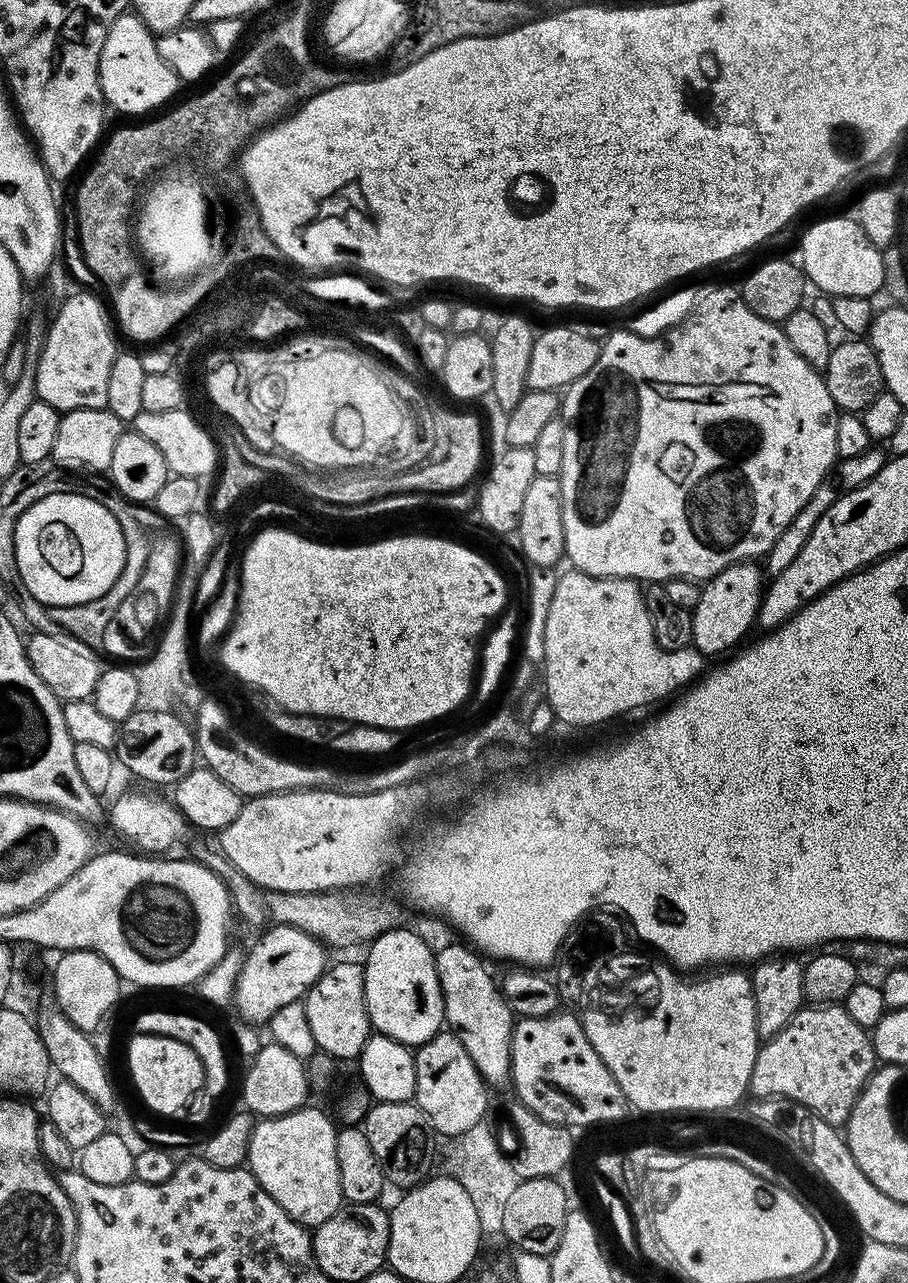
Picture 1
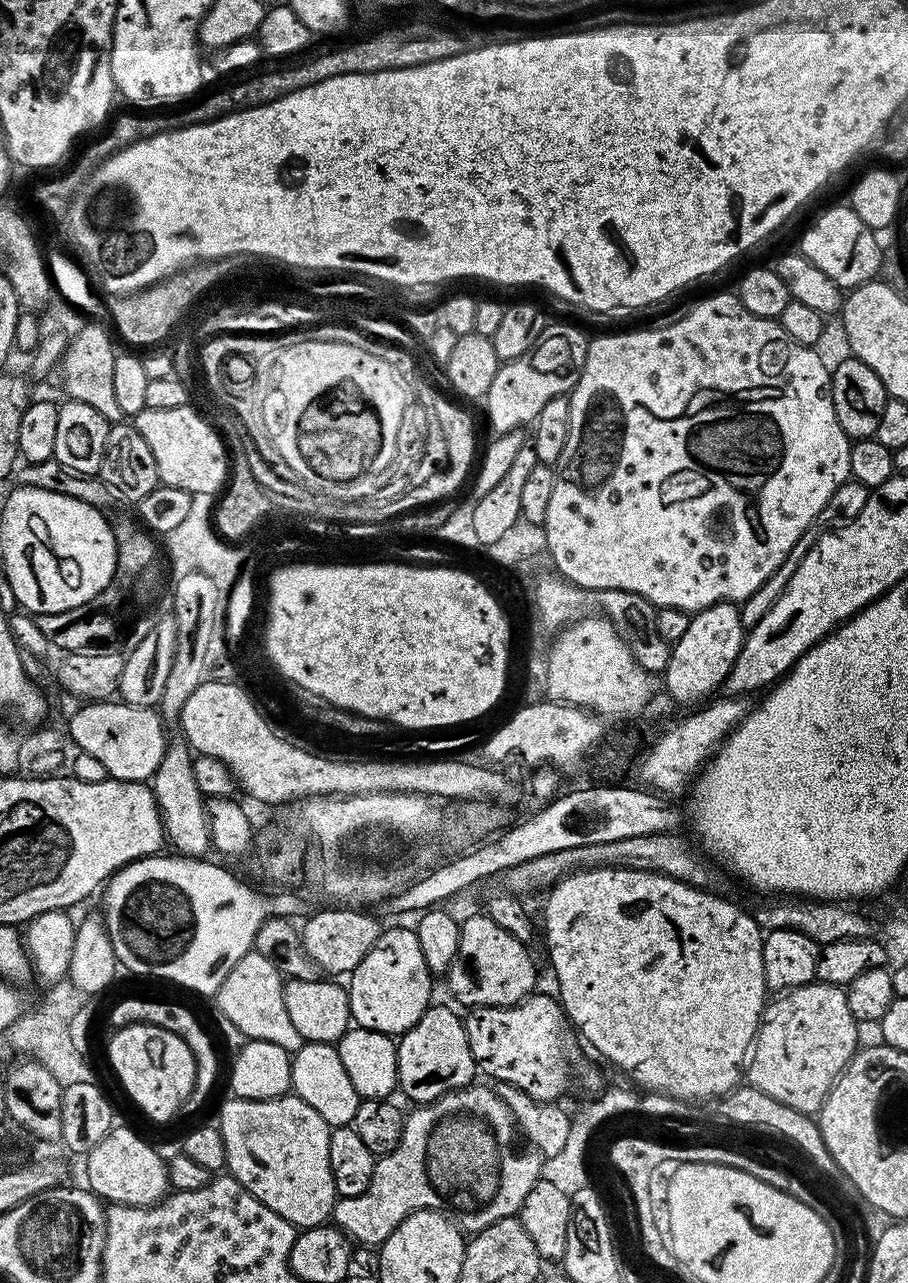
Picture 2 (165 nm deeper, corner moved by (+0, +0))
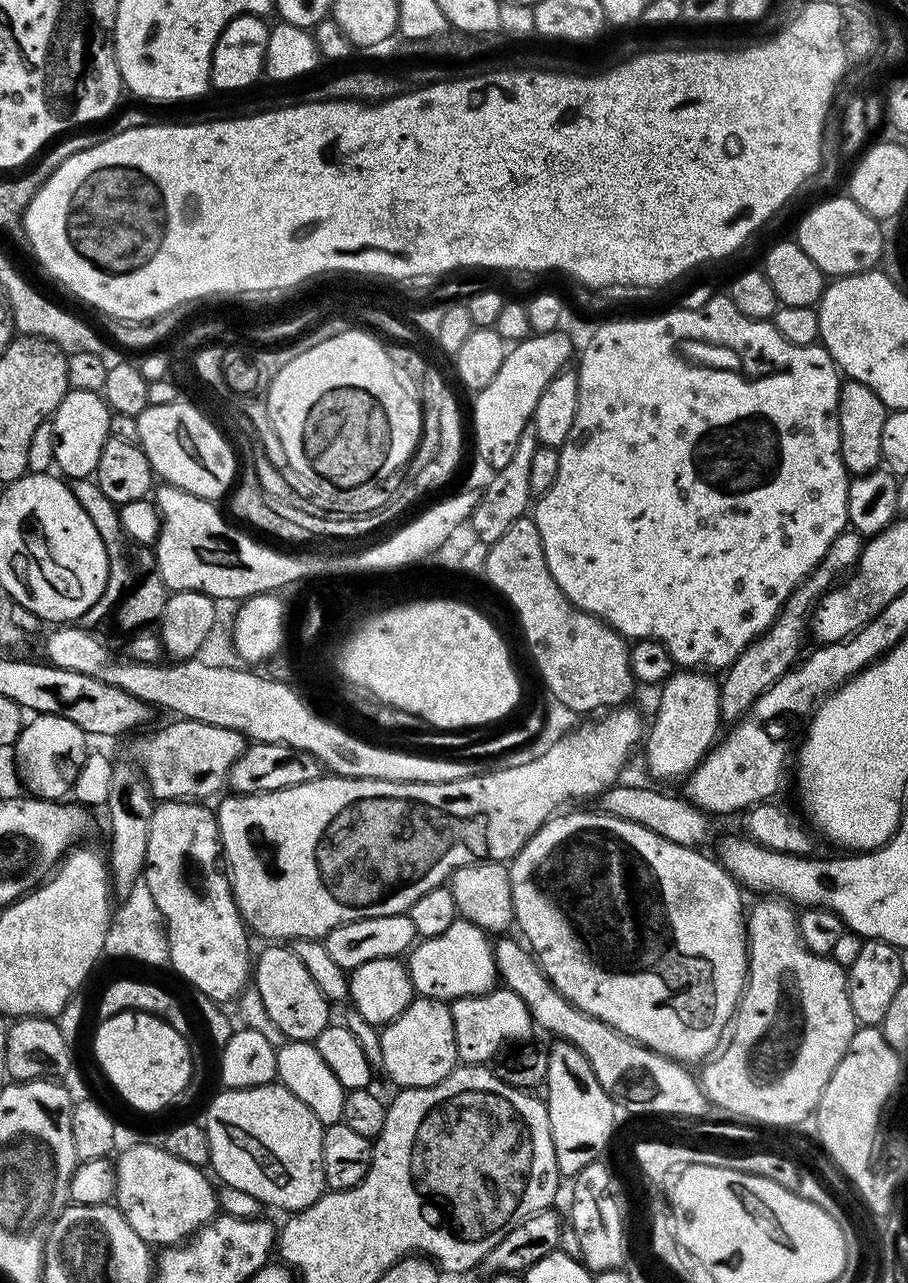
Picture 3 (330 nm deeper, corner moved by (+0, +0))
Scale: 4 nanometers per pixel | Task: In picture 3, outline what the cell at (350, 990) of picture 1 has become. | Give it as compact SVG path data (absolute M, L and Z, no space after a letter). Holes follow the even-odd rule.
M272 942L264 947L268 948L258 952L254 960L254 988L259 992L267 1014L289 1041L316 1041L318 1034L322 1034L322 1030L328 1027L330 1023L328 999L322 994L322 990L318 990L314 978L310 976L309 970L306 970L306 966L302 964L302 959L298 958L291 946L285 946L280 942Z

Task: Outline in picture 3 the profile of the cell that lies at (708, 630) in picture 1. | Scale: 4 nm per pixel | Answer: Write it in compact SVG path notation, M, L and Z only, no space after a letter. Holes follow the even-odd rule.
M676 670L659 685L656 717L650 720L642 744L642 752L644 748L644 756L648 759L648 772L654 779L683 781L692 775L717 743L722 732L720 685L717 677L712 676L715 675L704 670Z

